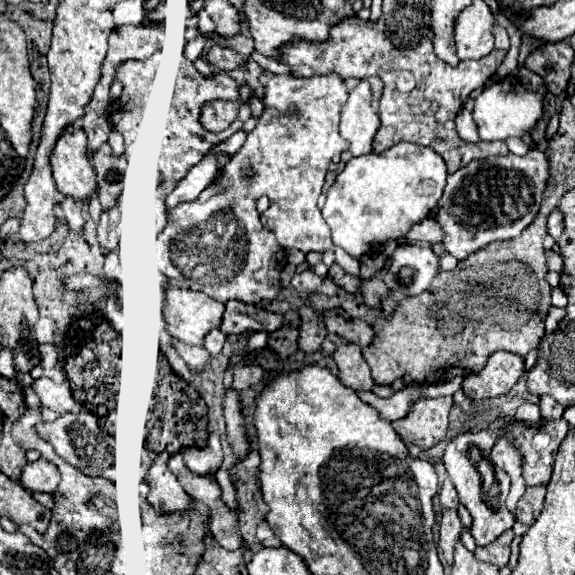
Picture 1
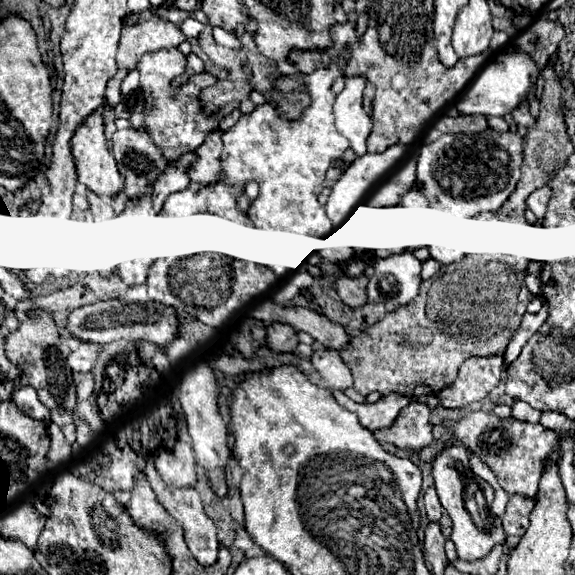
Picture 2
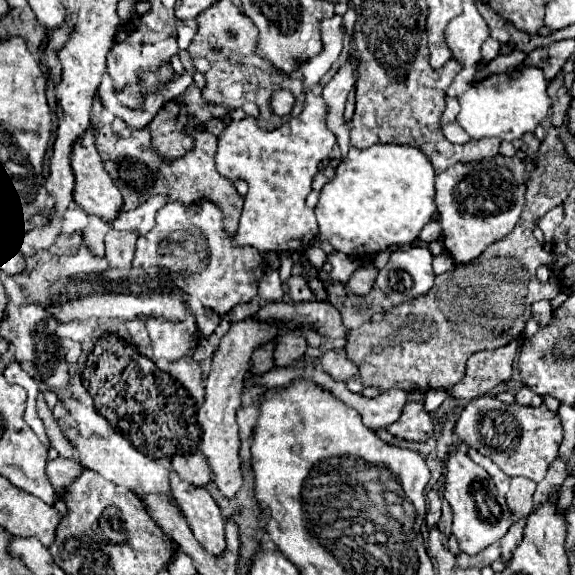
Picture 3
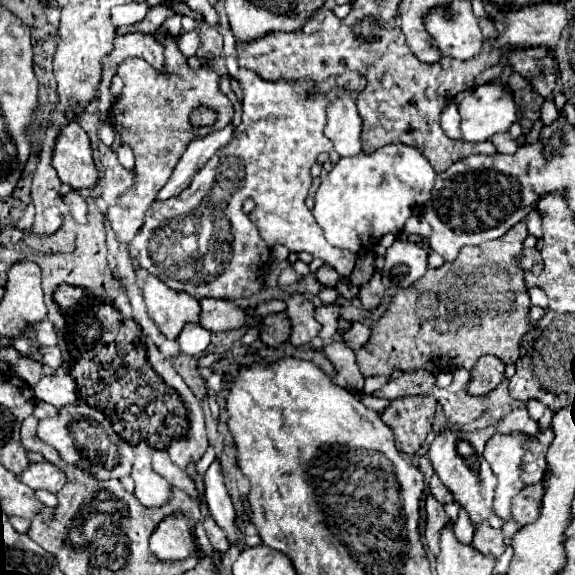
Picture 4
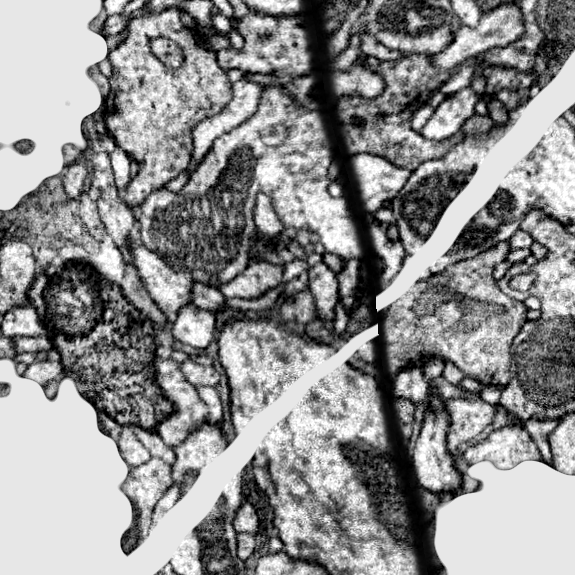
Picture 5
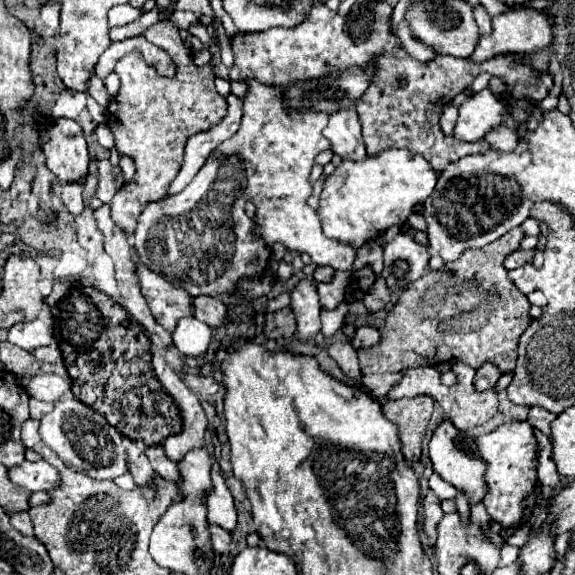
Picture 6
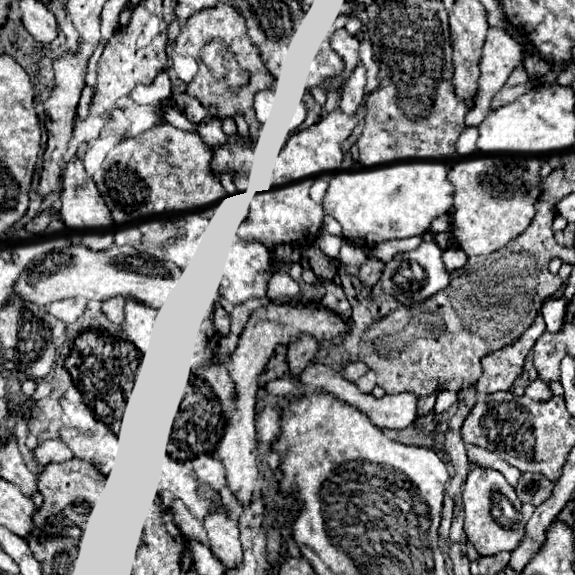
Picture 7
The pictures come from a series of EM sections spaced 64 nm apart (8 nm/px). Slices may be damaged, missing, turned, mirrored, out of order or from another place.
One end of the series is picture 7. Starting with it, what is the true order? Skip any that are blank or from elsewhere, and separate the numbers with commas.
7, 3, 2, 1, 4, 6, 5

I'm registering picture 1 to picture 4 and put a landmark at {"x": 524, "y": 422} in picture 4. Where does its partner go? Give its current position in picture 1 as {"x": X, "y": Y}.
{"x": 536, "y": 423}

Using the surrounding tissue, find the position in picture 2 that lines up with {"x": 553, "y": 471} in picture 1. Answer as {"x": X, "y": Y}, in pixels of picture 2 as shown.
{"x": 538, "y": 485}

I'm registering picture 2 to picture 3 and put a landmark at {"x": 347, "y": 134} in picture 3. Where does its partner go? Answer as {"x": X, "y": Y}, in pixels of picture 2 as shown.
{"x": 362, "y": 136}

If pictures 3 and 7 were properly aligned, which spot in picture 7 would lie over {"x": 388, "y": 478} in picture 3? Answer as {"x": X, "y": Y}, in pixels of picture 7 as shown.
{"x": 406, "y": 480}

